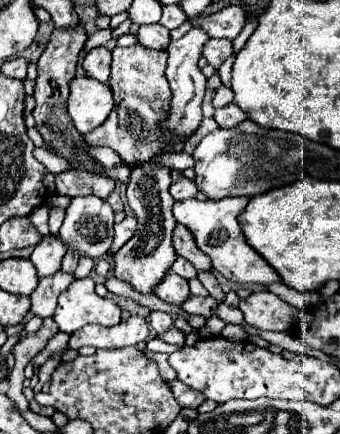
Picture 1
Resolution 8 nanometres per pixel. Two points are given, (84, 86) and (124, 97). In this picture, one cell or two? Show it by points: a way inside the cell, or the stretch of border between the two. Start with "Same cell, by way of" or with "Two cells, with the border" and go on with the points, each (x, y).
Two cells, with the border (82, 134), (90, 133), (99, 125), (102, 125), (111, 114), (115, 106), (115, 100), (108, 84)

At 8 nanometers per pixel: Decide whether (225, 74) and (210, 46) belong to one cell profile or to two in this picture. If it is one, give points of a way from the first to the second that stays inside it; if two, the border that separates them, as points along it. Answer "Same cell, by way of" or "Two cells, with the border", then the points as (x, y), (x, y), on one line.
Two cells, with the border (217, 70), (219, 70), (221, 65), (223, 65), (223, 63), (234, 53)

